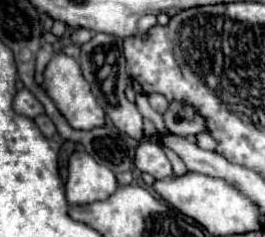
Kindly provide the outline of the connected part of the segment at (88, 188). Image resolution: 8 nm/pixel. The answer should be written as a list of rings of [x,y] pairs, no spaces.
[[[75,150],[69,156],[67,170],[69,176],[65,182],[65,196],[71,206],[105,200],[117,188],[115,174],[107,166],[91,160],[91,156],[87,156],[83,150]]]

